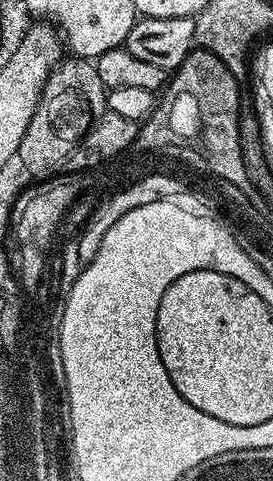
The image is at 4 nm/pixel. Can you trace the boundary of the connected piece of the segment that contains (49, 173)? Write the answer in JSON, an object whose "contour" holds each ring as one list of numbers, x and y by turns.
{"contour":[[66,57,55,67,44,85,36,113,32,113,32,122,24,132,24,141,20,141,18,150,32,180,51,179,65,168,72,151,107,111,107,94,106,86,100,81,97,62]]}

